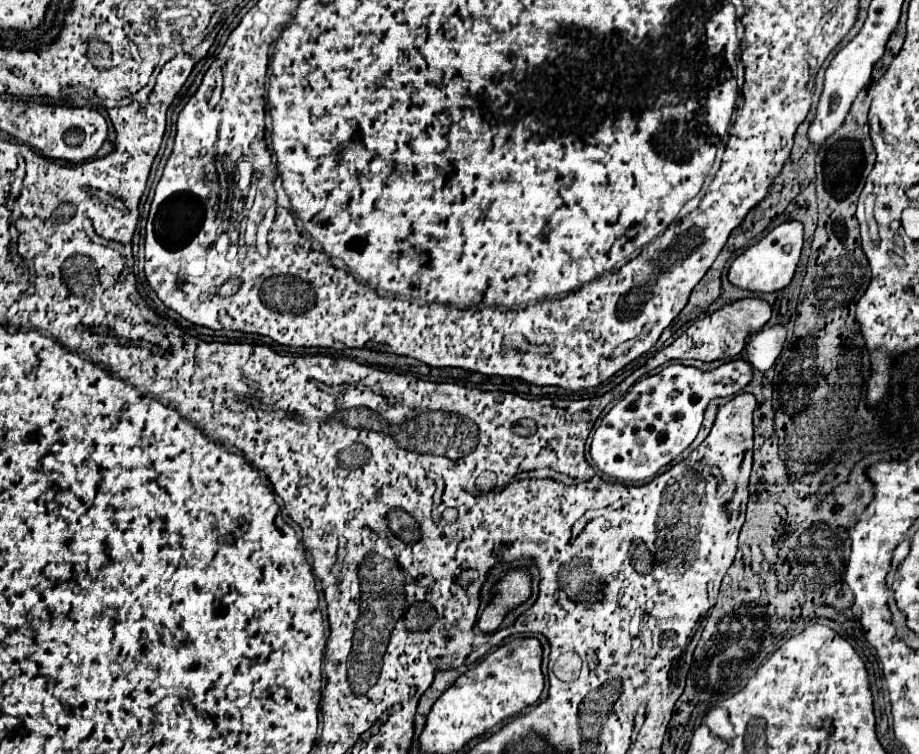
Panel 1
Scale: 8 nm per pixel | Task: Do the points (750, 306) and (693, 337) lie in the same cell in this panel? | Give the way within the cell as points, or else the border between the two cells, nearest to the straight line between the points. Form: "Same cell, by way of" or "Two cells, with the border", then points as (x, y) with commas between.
Same cell, by way of (722, 320)

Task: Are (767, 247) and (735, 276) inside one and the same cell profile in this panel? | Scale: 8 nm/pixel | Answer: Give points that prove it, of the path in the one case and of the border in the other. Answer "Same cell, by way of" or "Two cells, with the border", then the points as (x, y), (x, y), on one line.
Same cell, by way of (751, 265)

